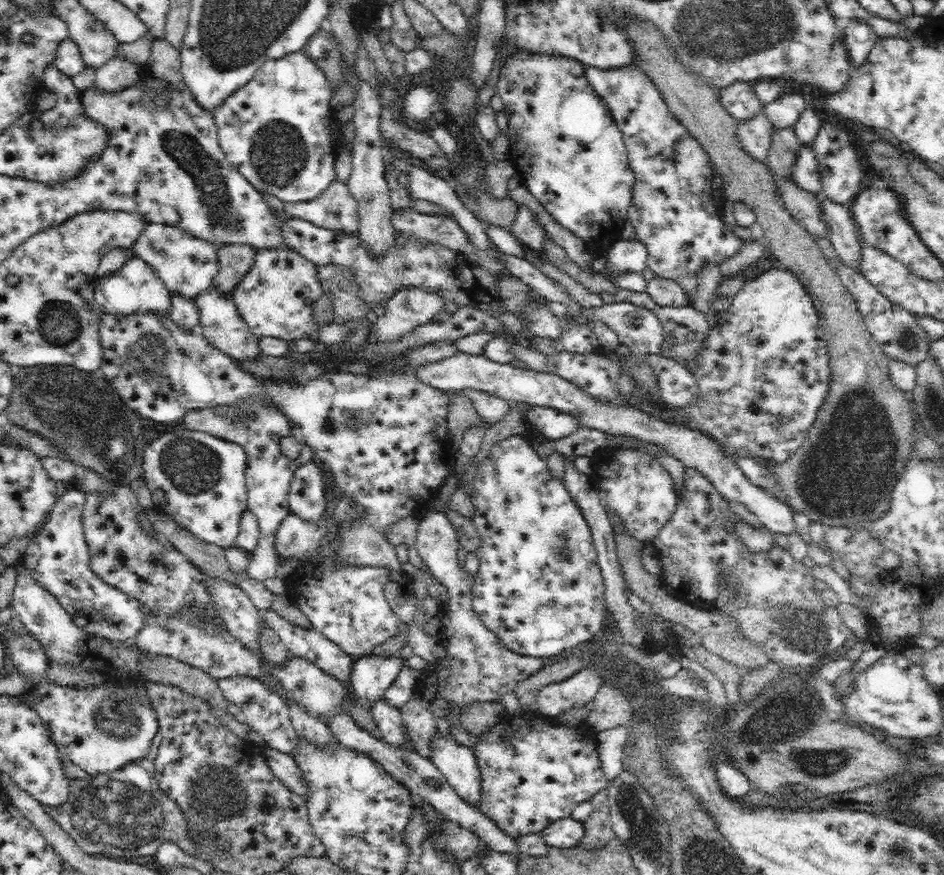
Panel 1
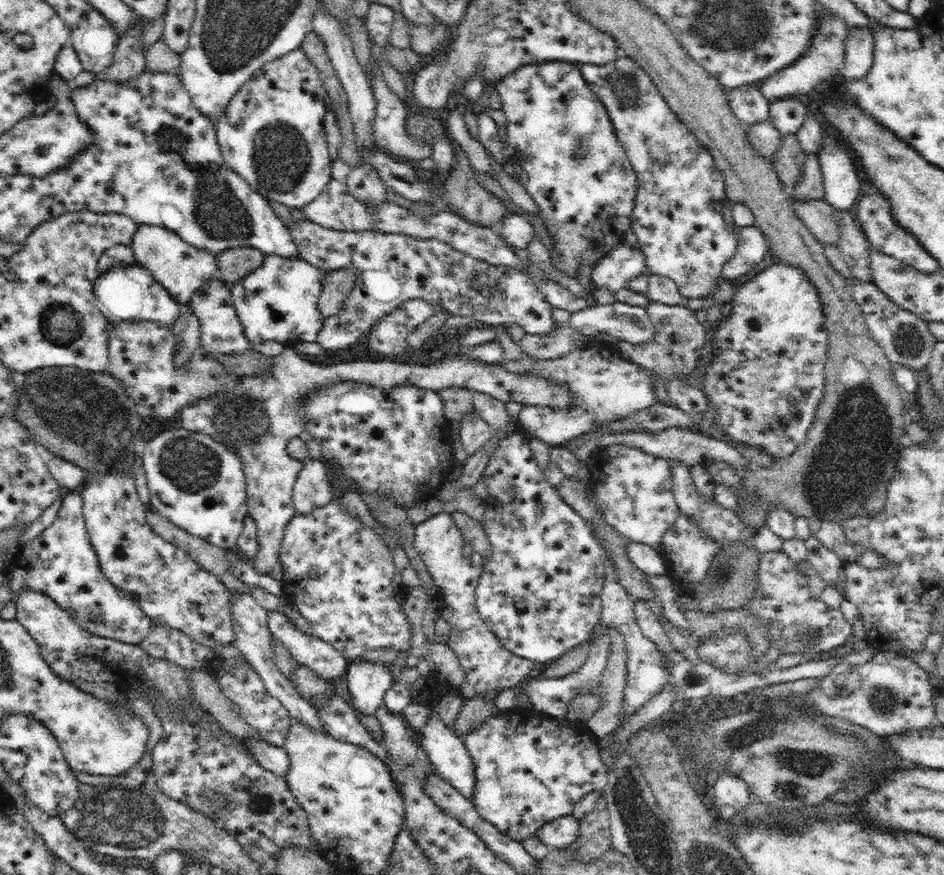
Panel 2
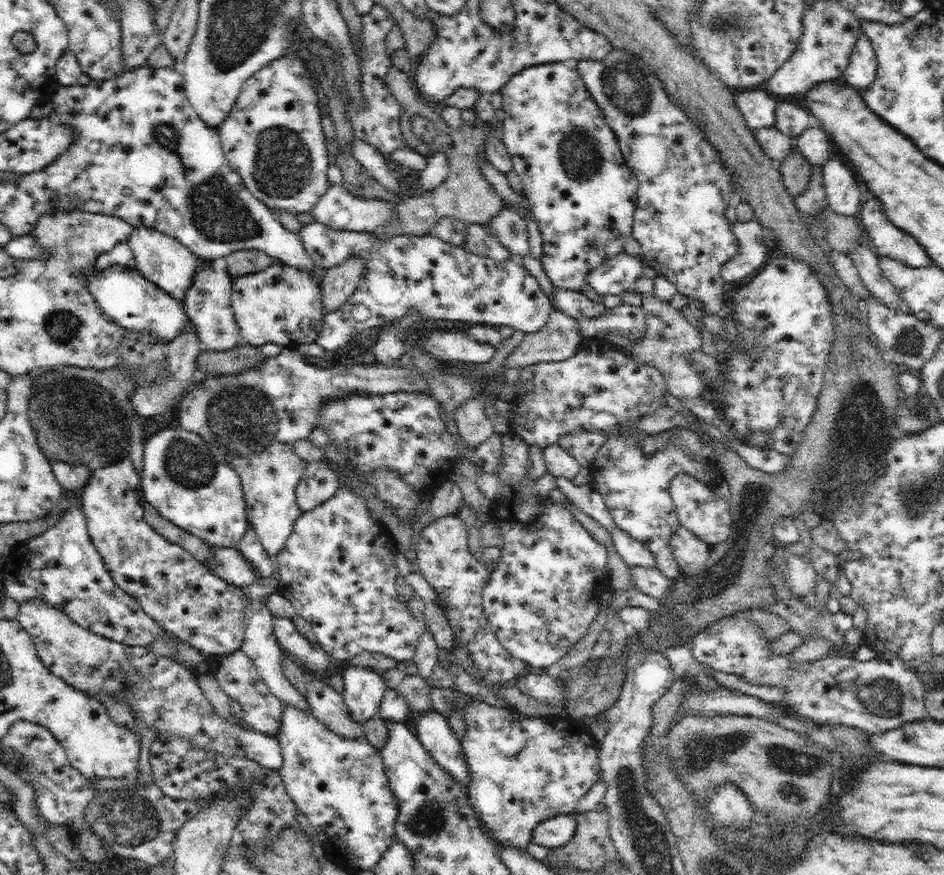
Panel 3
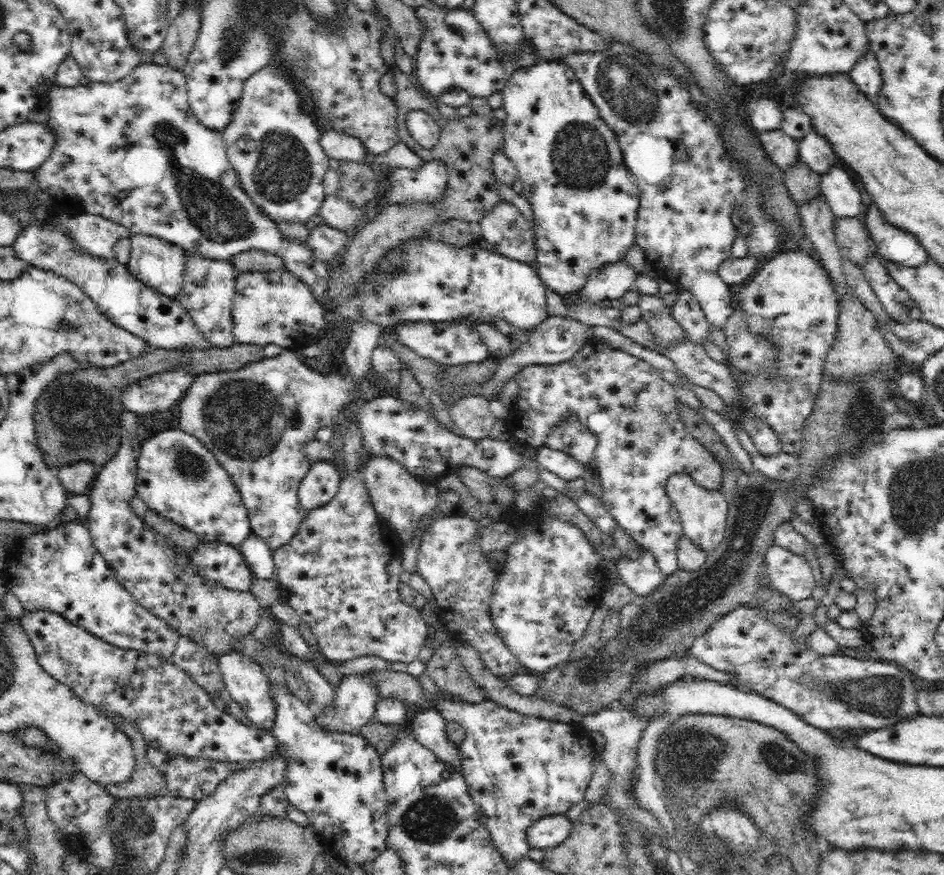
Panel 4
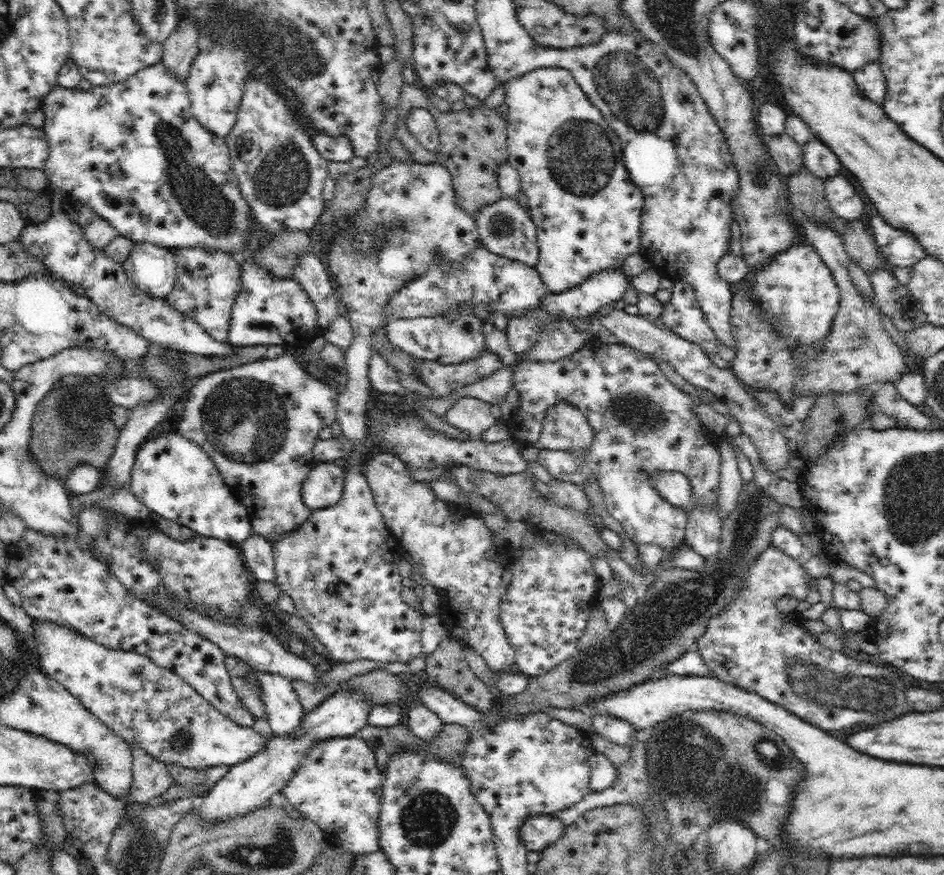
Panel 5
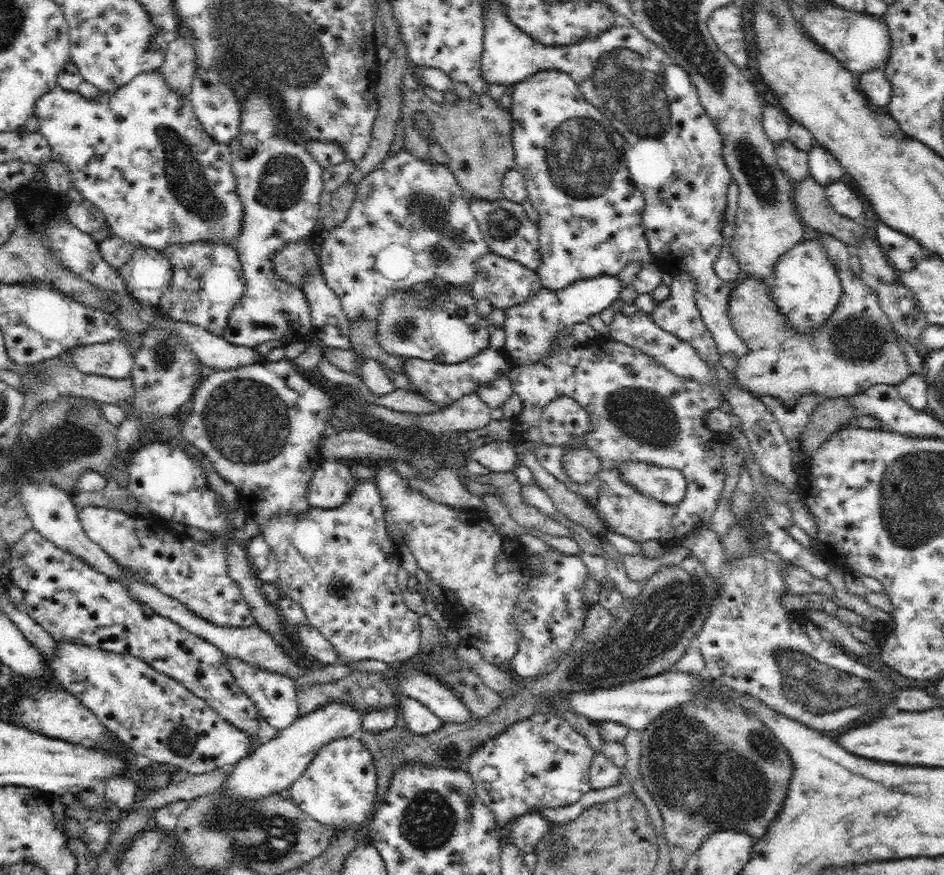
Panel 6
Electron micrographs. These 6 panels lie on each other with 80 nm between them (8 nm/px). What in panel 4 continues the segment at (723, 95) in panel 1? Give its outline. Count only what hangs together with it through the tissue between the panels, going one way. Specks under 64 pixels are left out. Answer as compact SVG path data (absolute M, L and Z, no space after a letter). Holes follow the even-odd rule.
M750 98L746 111L748 126L756 134L762 131L773 131L781 128L783 111L778 102L770 98Z

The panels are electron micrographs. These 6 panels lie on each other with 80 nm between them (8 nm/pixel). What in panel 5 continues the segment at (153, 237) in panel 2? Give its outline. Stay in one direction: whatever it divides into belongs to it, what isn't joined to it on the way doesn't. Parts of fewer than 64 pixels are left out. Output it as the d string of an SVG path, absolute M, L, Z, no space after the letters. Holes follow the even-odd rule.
M136 242L130 257L123 263L130 281L144 294L160 299L173 292L176 283L176 250Z

